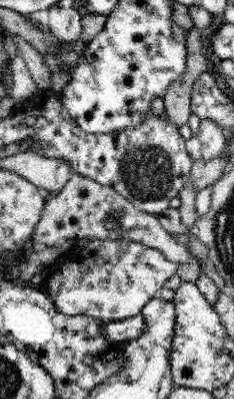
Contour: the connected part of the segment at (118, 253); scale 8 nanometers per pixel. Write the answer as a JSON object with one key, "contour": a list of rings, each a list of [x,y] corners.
{"contour":[[[83,238],[73,250],[69,250],[61,260],[49,266],[49,278],[43,284],[43,292],[55,302],[57,312],[67,316],[87,314],[93,318],[109,322],[119,322],[131,316],[139,316],[149,300],[159,296],[159,290],[165,288],[165,282],[177,274],[177,262],[165,258],[163,252],[131,240],[99,240]]]}

